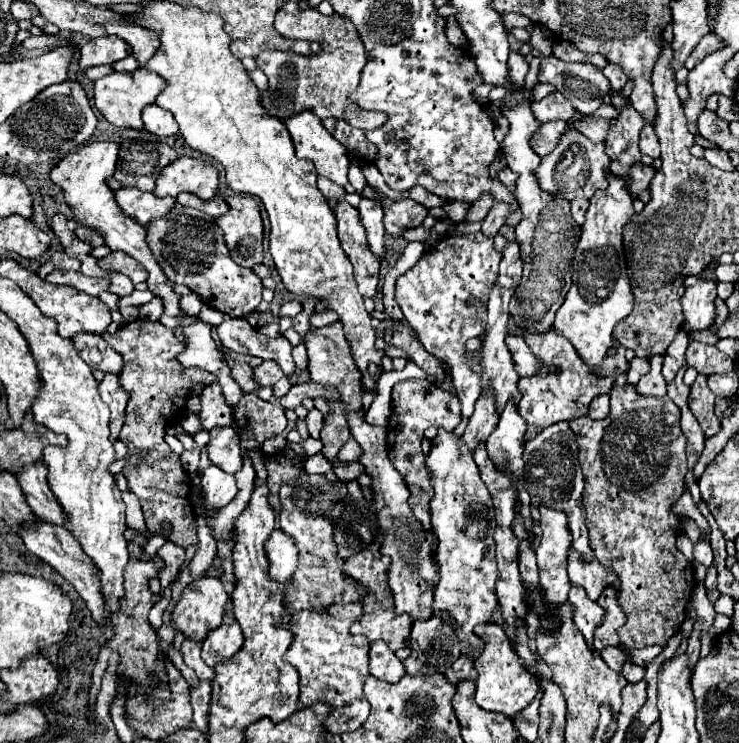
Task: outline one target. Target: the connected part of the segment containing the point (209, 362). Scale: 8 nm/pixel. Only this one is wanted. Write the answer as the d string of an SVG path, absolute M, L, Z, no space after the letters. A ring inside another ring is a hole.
M184 315L182 327L184 327L188 347L184 353L178 355L178 361L182 361L182 365L202 367L202 369L208 369L210 373L214 373L218 377L226 403L230 403L234 407L242 397L242 389L232 379L226 359L216 349L216 343L212 339L212 325L208 325L208 323L194 325L196 321L198 321L196 317Z

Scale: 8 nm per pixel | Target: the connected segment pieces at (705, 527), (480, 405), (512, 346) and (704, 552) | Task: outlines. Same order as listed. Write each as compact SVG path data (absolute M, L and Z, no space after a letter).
M685 489L680 499L674 504L674 507L672 507L672 511L674 511L674 513L686 515L687 517L693 519L699 526L702 536L705 536L706 532L710 530L707 520L694 504L689 489Z
M486 389L486 393L482 393L476 401L476 409L472 413L472 417L468 419L468 427L462 435L462 439L466 441L466 445L470 447L470 451L474 451L474 447L480 441L486 441L488 435L492 433L494 425L498 423L498 407L496 407L496 399L494 399L494 391Z
M508 335L506 345L514 357L514 365L520 377L532 377L534 373L548 373L548 367L530 351L530 347L522 337Z
M698 541L696 543L696 547L694 547L694 559L698 561L698 563L702 563L702 565L706 565L706 567L710 567L710 563L712 563L712 549L710 549L710 543L708 541Z

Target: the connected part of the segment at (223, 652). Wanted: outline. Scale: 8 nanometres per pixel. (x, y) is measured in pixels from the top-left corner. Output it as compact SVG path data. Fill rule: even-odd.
M238 623L220 625L218 629L210 631L210 635L204 639L202 645L202 659L208 667L214 667L216 663L232 657L244 643L244 635Z

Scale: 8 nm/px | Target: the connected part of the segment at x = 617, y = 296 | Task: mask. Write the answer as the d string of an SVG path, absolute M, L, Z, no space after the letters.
M606 171L606 179L608 187L598 189L590 199L586 221L582 225L582 235L574 253L572 289L568 291L562 307L556 311L554 321L554 327L572 341L584 363L602 377L608 377L612 371L628 371L624 351L618 351L614 357L608 357L606 351L612 345L614 325L634 309L634 293L632 281L628 277L622 233L636 213L632 207L634 199L626 189L624 177L616 177Z

